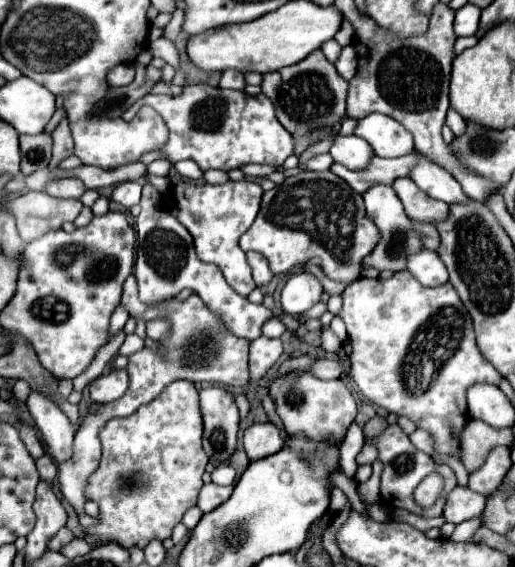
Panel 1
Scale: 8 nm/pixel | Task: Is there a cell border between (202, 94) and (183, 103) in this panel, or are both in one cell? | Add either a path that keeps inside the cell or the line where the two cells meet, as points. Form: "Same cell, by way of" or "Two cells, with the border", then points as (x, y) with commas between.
Same cell, by way of (192, 99)

